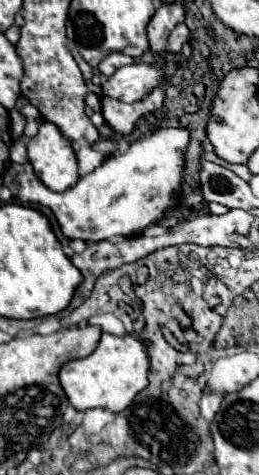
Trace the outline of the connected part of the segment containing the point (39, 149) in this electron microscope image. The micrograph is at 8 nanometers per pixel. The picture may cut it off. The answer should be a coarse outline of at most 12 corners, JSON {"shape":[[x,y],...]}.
{"shape":[[40,123],[28,159],[64,191],[80,179],[76,153],[54,123]]}

